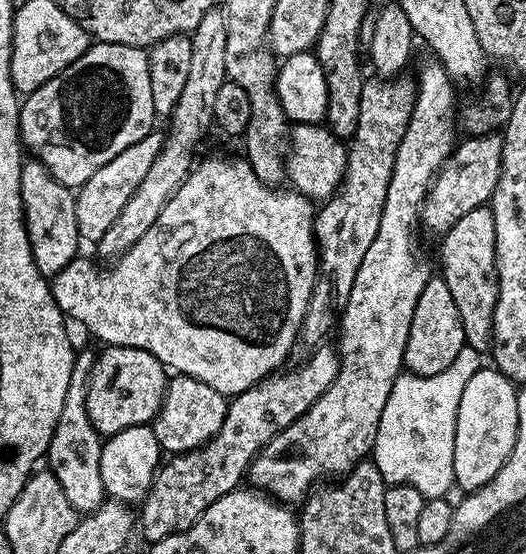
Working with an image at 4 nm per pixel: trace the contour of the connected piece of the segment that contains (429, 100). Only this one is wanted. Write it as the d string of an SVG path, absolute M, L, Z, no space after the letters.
M438 61L431 63L417 75L416 102L404 138L396 152L396 163L393 164L392 179L385 199L384 211L381 214L381 224L373 244L362 257L361 266L354 277L353 288L350 289L348 303L342 317L338 321L337 349L339 351L339 371L337 380L329 384L325 396L305 412L289 428L282 430L265 448L259 450L259 455L251 462L246 477L251 478L250 485L260 492L266 492L270 497L283 504L302 503L312 493L316 484L324 480L335 480L340 476L350 474L358 462L364 461L372 453L374 438L377 436L378 421L381 420L382 409L389 399L390 390L404 369L403 357L405 344L409 336L409 328L413 324L413 312L417 308L417 300L425 288L425 284L433 276L425 263L419 259L415 251L415 228L420 225L420 206L426 200L429 189L436 175L443 168L448 157L457 145L455 126L457 130L457 110L455 114L455 90L452 78L447 69Z

